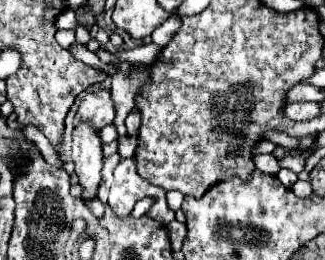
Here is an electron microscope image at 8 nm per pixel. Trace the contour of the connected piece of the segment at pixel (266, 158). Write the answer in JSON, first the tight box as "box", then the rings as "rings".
{"box":[254,154,280,175],"rings":[[[258,154],[254,156],[254,164],[264,174],[276,175],[280,170],[278,160],[272,154]]]}

